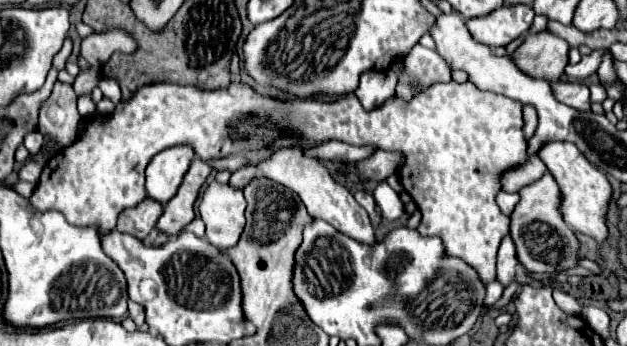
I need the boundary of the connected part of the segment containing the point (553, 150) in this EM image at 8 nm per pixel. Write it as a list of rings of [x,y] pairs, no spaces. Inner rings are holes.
[[[549,141],[539,149],[539,159],[547,165],[549,173],[555,177],[559,191],[561,191],[561,203],[559,211],[563,213],[563,221],[585,235],[591,235],[595,241],[603,241],[607,237],[607,227],[605,227],[605,211],[607,211],[607,201],[611,197],[611,185],[605,177],[603,171],[599,171],[595,165],[591,165],[583,153],[571,143],[565,141]]]

